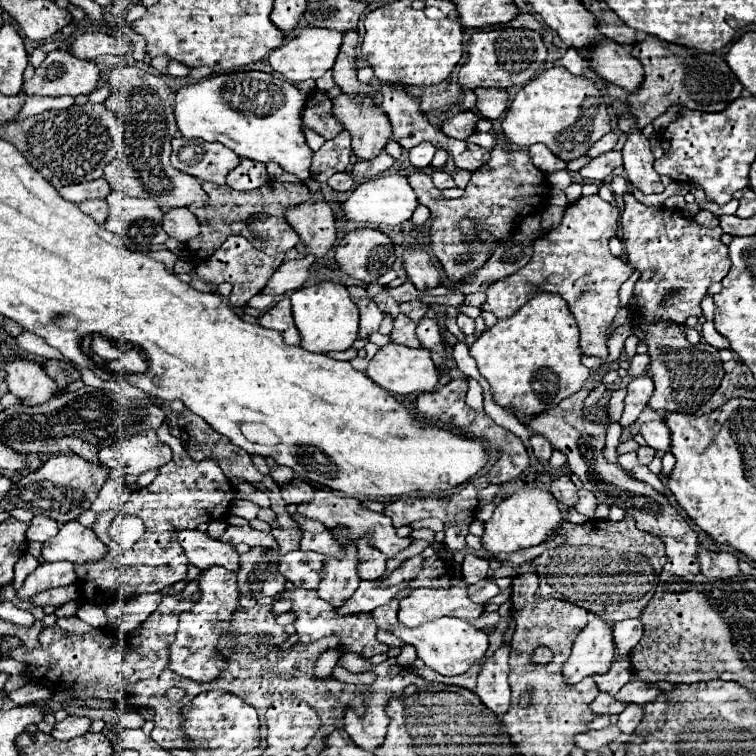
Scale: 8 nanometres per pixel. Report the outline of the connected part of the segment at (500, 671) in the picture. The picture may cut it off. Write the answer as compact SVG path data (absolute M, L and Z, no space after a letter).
M501 646L485 662L475 686L475 694L495 714L505 714L511 704L511 686L507 682L507 674L509 674L507 658L509 658L509 648Z

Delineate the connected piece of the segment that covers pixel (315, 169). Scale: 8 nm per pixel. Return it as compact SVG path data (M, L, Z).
M341 132L339 136L335 136L333 140L327 140L313 156L313 164L311 164L311 172L313 178L317 182L327 182L329 176L333 176L335 172L343 172L349 168L349 160L351 160L351 138L349 132Z

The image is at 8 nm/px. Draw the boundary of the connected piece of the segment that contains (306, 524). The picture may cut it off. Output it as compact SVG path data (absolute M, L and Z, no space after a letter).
M299 512L293 515L293 519L299 524L301 530L309 530L309 532L323 532L326 530L321 522L305 518Z

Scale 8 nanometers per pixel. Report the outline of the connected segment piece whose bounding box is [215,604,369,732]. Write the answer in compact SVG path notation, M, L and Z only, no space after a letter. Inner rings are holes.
M253 606L253 608L241 608L233 616L233 628L237 628L239 638L237 644L233 644L233 654L229 654L229 668L215 680L215 688L227 690L237 696L241 696L247 704L251 704L257 710L260 723L265 725L265 712L275 700L288 697L291 692L295 698L305 698L313 708L317 708L317 716L321 718L319 732L333 732L335 728L343 728L343 712L347 706L357 708L359 712L365 710L367 700L367 686L355 686L355 684L341 684L331 678L327 680L313 680L313 666L319 654L328 649L336 649L337 640L333 636L321 638L313 644L301 644L297 642L293 648L279 652L277 646L287 638L285 630L275 624L275 616L271 614L271 606ZM261 634L271 634L271 642L263 644L259 640Z

